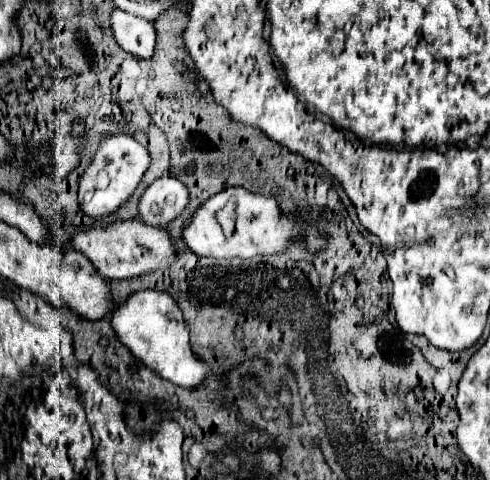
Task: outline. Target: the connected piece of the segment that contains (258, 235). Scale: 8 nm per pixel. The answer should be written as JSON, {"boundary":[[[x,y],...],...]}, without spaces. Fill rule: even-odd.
{"boundary":[[[233,186],[211,200],[207,200],[187,224],[181,242],[185,242],[197,256],[211,256],[211,258],[253,258],[259,254],[283,254],[293,244],[305,244],[309,254],[319,254],[327,248],[327,232],[309,226],[303,226],[295,232],[295,214],[281,212],[275,196],[271,194],[255,194],[245,190],[243,186]],[[229,198],[237,198],[237,220],[233,230],[223,230],[217,220],[217,212],[227,204]]]}

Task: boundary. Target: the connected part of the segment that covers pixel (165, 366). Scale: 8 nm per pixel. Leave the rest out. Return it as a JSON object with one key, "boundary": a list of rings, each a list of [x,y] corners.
{"boundary":[[[141,290],[133,294],[129,300],[119,304],[119,308],[115,308],[109,322],[133,356],[155,370],[161,378],[185,388],[197,388],[209,376],[205,360],[199,358],[189,344],[187,328],[177,302],[165,290]]]}

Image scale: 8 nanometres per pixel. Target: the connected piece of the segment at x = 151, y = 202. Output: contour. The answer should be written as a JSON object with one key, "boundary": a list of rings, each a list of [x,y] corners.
{"boundary":[[[163,176],[155,180],[151,186],[147,186],[145,194],[141,196],[139,202],[139,218],[149,224],[169,224],[189,204],[189,188],[173,178],[173,176]]]}

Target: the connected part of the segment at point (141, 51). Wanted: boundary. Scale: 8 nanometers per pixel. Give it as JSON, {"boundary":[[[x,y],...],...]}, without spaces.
{"boundary":[[[113,10],[111,14],[113,34],[123,50],[137,58],[151,58],[155,52],[155,26],[147,18],[131,16],[123,10]]]}

